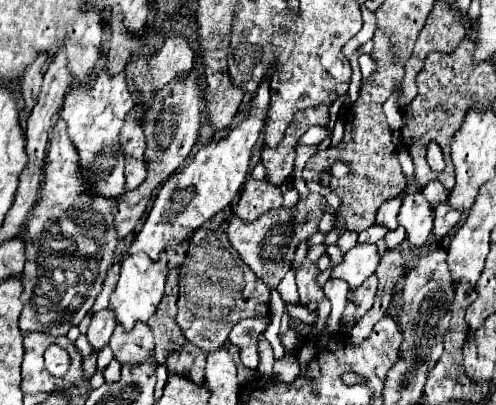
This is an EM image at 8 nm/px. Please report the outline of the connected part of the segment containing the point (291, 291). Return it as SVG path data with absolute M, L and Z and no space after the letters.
M289 270L289 272L285 274L285 278L279 282L277 290L279 290L279 294L281 294L281 298L283 298L285 302L299 304L299 294L297 294L297 284L295 284L295 272L293 272L293 270Z

